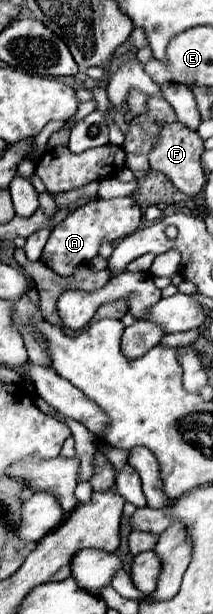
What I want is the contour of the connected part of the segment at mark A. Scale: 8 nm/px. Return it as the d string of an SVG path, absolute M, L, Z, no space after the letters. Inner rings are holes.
M133 196L111 198L111 200L99 198L93 202L87 202L85 206L71 212L61 224L57 224L55 230L51 230L49 240L41 254L41 262L45 262L45 266L49 266L53 272L67 278L71 276L71 272L75 272L79 264L89 264L97 256L103 240L109 240L111 244L115 244L117 240L135 232L137 226L141 224L141 216L143 216L141 208Z

